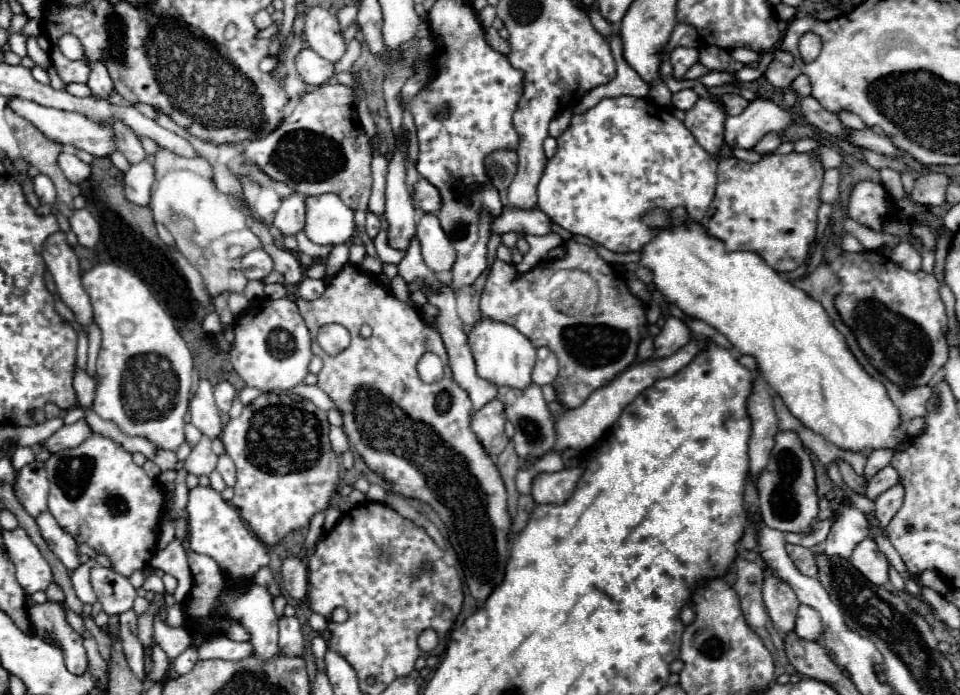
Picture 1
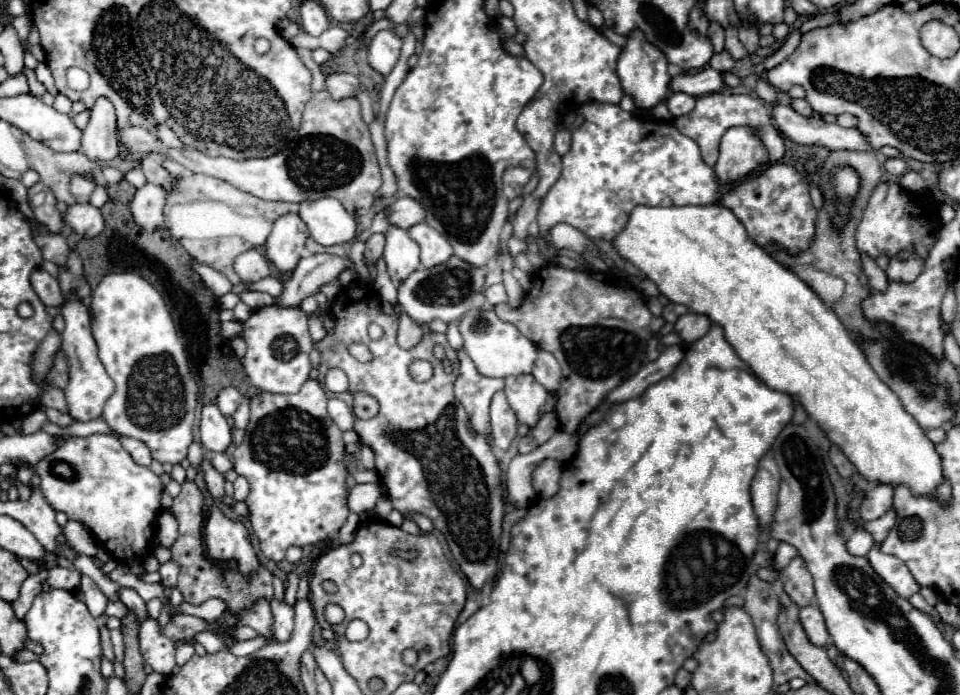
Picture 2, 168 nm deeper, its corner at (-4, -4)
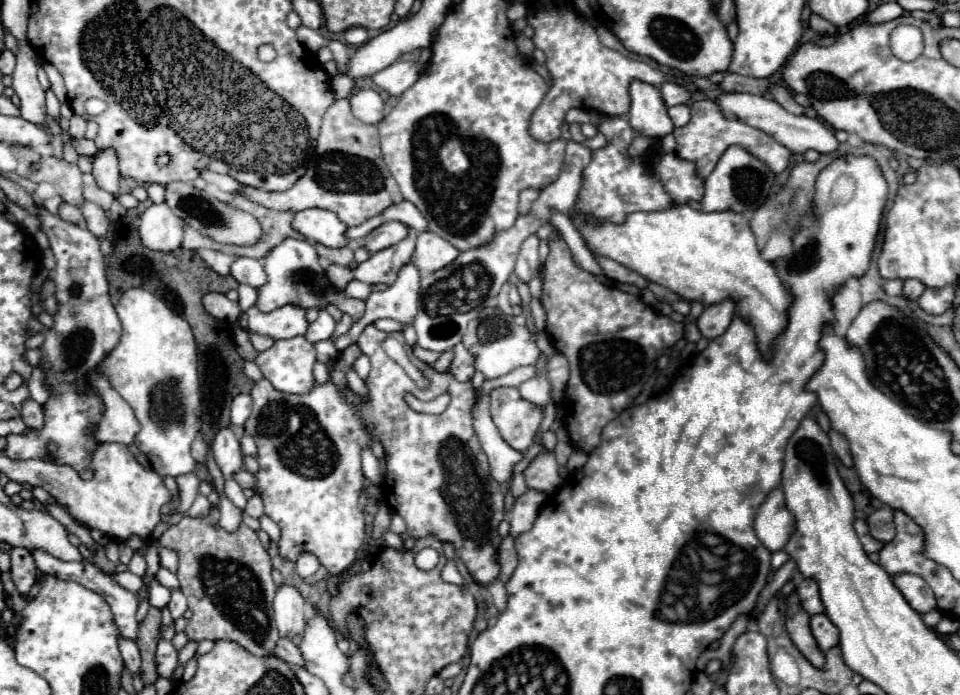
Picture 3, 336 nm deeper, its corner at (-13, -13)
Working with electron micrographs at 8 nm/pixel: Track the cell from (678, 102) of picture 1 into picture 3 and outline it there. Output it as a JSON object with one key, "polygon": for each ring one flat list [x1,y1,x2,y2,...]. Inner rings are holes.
{"polygon":[[680,104,680,106,672,106,668,108,668,116,672,118,672,124,678,128,678,126,684,126,688,120,690,120,690,108]]}

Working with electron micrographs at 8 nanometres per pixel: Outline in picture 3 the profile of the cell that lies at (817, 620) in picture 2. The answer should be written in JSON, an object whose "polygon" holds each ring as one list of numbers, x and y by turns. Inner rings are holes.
{"polygon":[[814,614,810,618,810,628,812,628,812,634,822,652,826,652,838,644,838,628,830,622,830,618,826,614]]}

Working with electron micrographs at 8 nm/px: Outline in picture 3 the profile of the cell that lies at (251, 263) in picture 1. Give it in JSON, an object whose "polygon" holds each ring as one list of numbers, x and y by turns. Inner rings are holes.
{"polygon":[[236,258,230,266,230,274,240,282,240,284,248,284,252,288,258,288,266,282,266,272,260,260,252,260,252,258]]}

